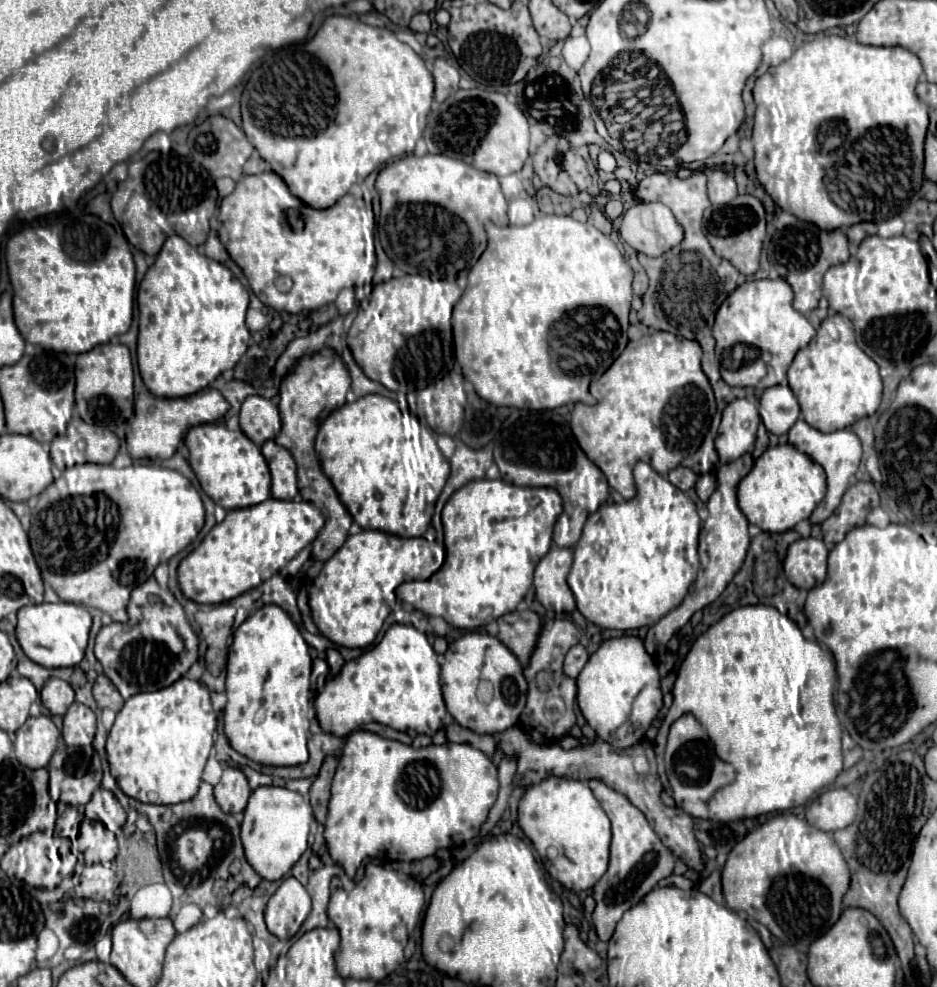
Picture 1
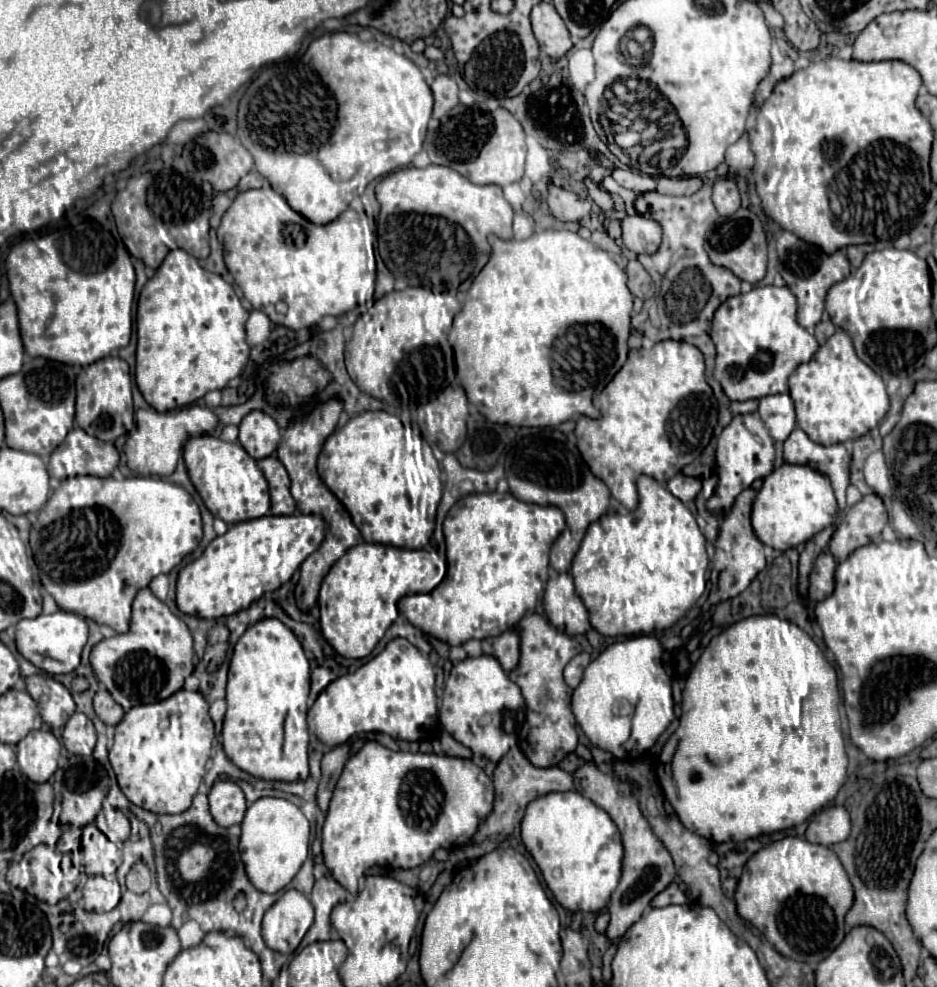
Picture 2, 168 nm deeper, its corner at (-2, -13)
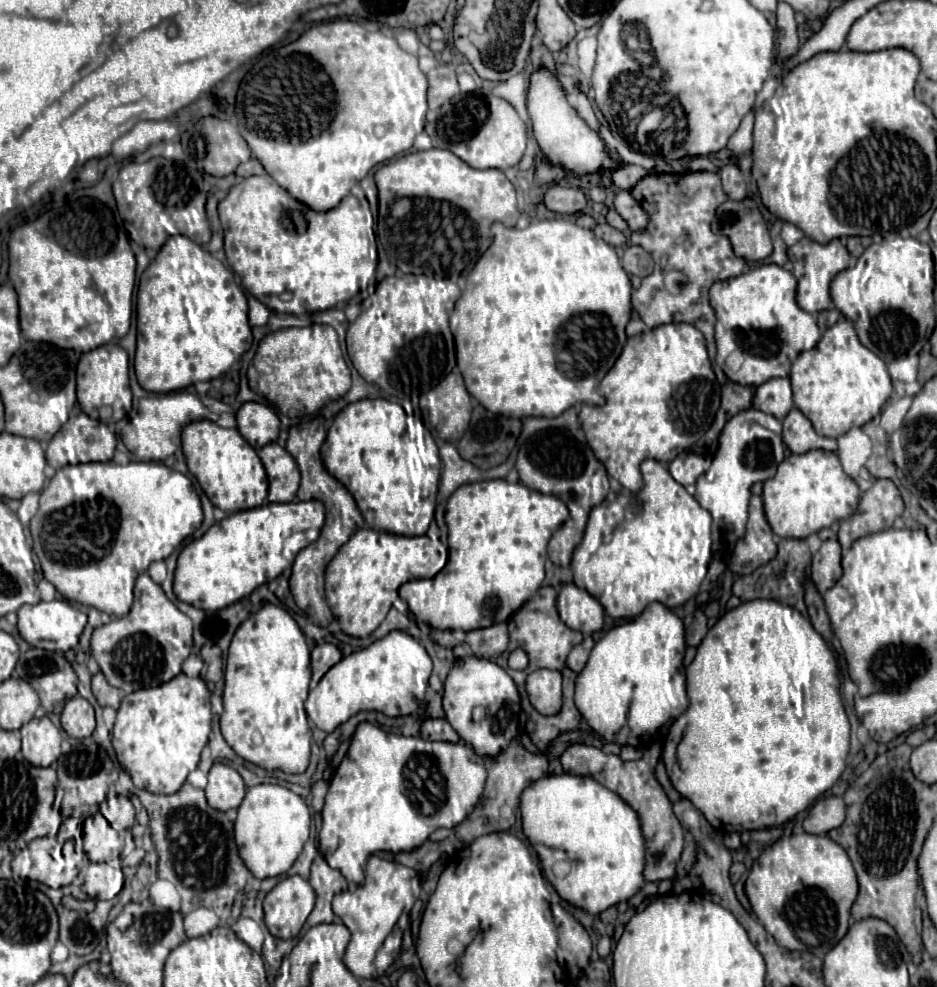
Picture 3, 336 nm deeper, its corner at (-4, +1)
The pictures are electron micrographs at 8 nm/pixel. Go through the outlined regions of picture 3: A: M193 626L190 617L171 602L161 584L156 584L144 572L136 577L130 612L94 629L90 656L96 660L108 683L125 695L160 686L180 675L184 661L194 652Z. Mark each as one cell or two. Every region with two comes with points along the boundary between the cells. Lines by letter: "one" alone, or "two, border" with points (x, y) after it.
A: one

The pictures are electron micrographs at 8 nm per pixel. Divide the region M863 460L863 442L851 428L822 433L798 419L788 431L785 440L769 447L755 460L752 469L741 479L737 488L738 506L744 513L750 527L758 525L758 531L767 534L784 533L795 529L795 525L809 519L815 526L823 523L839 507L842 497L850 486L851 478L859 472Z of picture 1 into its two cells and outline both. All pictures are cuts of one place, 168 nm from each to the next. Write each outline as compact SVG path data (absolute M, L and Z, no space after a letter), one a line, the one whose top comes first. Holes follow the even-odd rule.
M802 417L788 431L785 440L789 442L789 445L794 445L801 453L806 453L824 468L827 490L824 499L814 509L809 518L811 523L817 526L823 523L827 517L830 517L834 510L839 507L844 493L850 486L851 478L855 477L859 472L859 466L864 463L863 442L851 428L833 431L833 433L822 433L822 431L808 425Z
M784 440L776 446L768 446L755 460L752 469L738 485L737 502L750 527L758 525L758 531L773 535L793 530L797 523L809 519L824 499L826 490L824 468Z

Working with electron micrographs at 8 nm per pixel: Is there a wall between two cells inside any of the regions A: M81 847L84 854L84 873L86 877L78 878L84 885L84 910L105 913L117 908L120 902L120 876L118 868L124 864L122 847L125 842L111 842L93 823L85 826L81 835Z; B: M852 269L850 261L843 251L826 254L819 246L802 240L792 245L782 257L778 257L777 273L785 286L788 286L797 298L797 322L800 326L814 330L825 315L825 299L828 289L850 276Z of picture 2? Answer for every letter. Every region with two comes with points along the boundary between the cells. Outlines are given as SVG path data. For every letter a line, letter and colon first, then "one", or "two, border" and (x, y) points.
A: two, border (119, 884), (115, 879), (107, 879), (103, 875), (92, 875), (85, 882), (85, 886)
B: one

